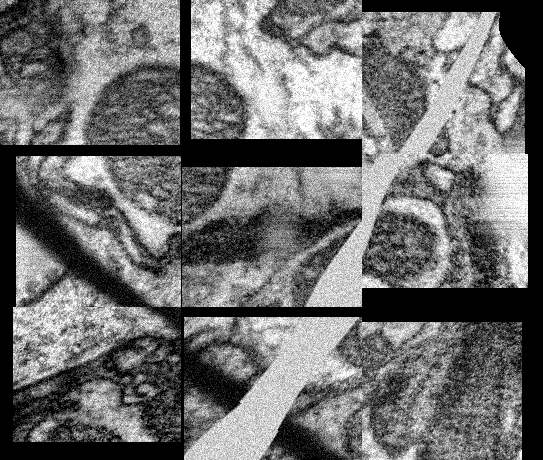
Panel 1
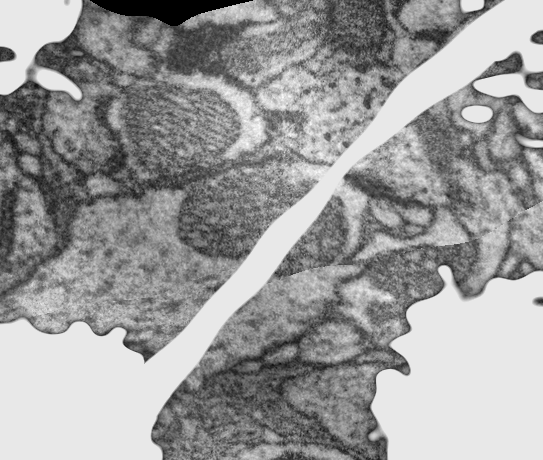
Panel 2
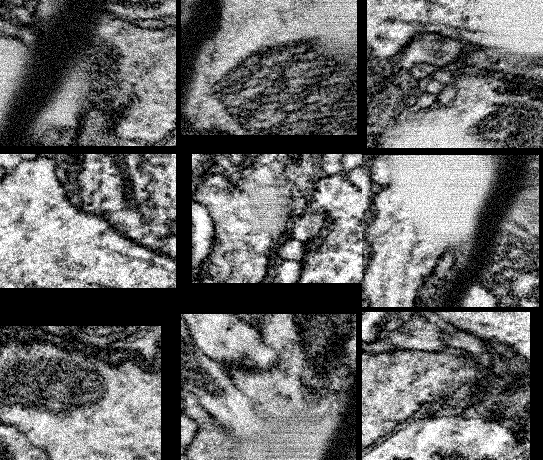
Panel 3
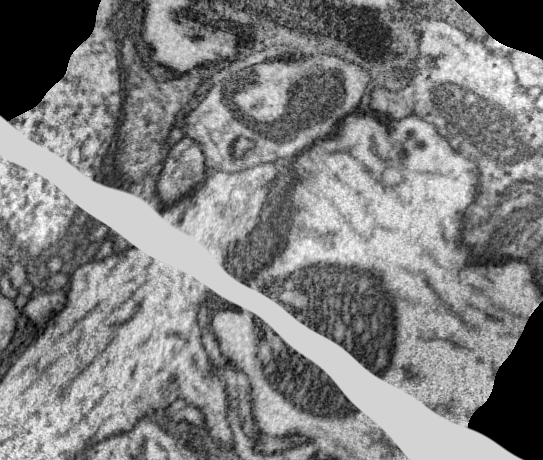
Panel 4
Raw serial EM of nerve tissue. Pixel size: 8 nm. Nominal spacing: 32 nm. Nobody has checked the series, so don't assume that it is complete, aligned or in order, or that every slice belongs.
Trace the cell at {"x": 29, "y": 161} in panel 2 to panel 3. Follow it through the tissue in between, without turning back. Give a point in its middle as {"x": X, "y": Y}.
{"x": 289, "y": 273}

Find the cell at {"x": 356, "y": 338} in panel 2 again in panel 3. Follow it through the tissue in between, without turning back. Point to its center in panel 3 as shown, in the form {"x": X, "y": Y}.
{"x": 420, "y": 335}

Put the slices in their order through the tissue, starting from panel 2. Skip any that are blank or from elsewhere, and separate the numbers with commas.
2, 3, 1, 4

